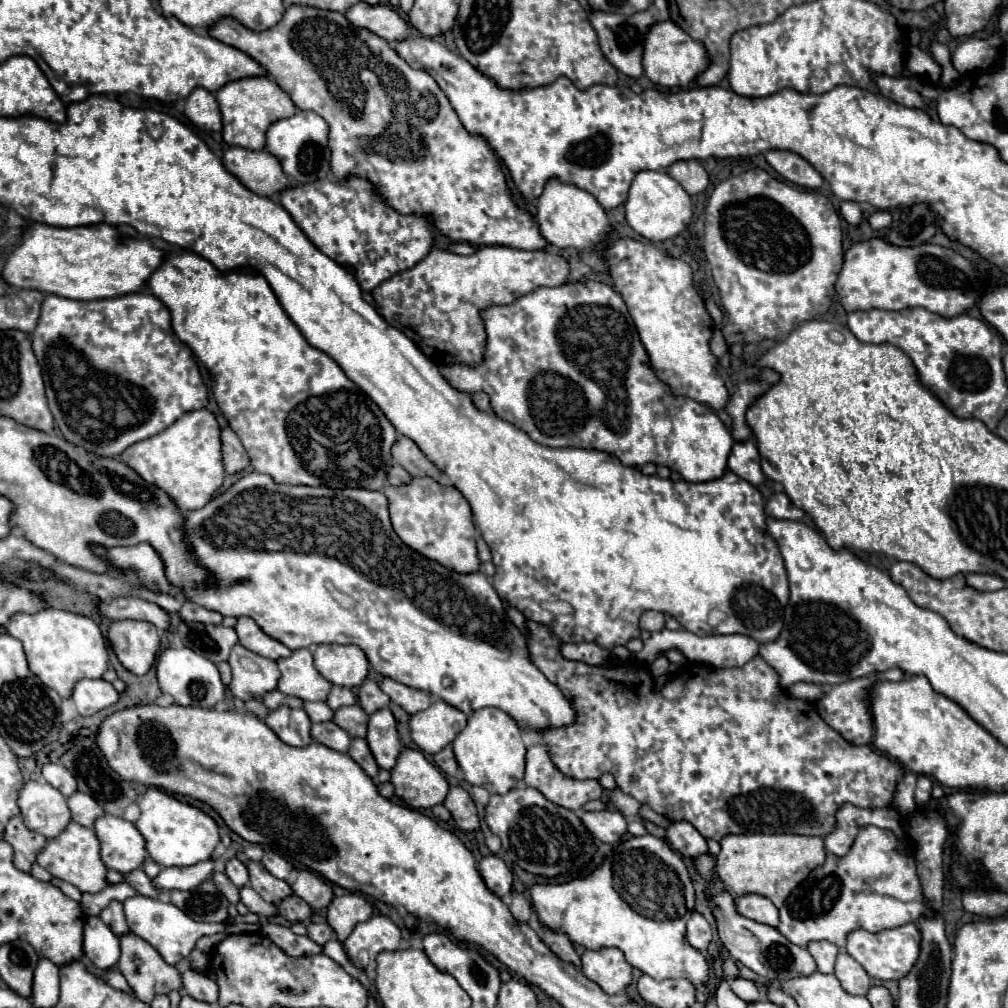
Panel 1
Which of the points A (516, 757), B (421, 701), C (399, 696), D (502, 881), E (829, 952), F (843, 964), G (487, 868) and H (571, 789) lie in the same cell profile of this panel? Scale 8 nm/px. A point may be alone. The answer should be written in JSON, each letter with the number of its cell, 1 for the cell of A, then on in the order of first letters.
{"A":1,"B":2,"C":2,"D":3,"E":4,"F":5,"G":3,"H":6}

